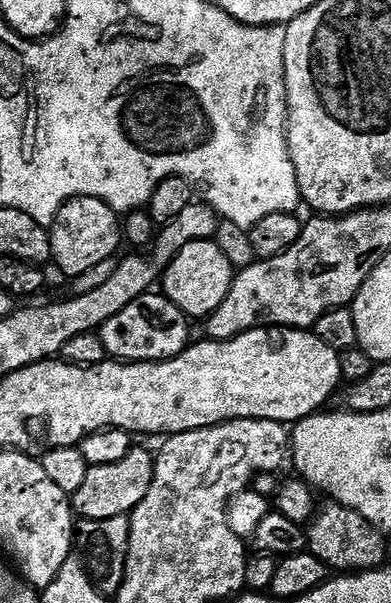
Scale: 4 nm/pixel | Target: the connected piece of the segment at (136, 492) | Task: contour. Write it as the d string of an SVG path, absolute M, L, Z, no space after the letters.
M132 447L129 455L117 463L90 466L85 475L85 483L81 483L81 487L77 487L77 491L69 497L74 516L85 521L96 521L126 517L134 513L149 487L151 472L154 470L154 456L139 447Z

